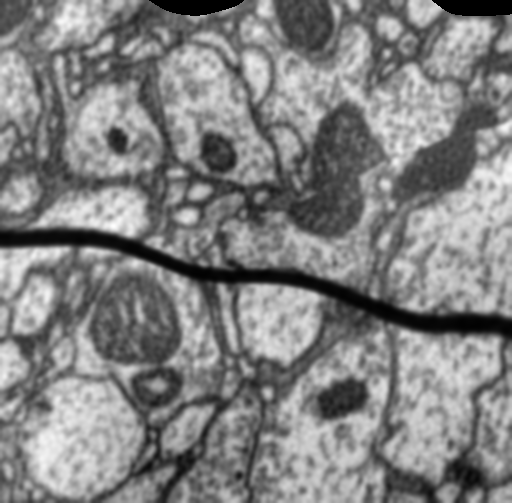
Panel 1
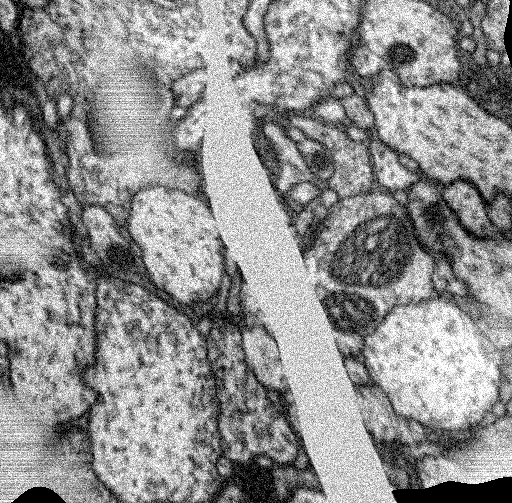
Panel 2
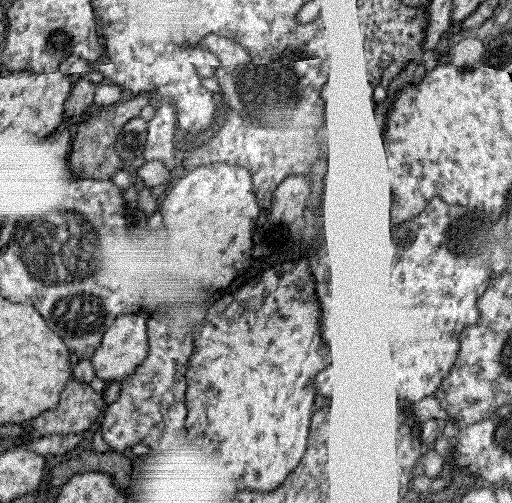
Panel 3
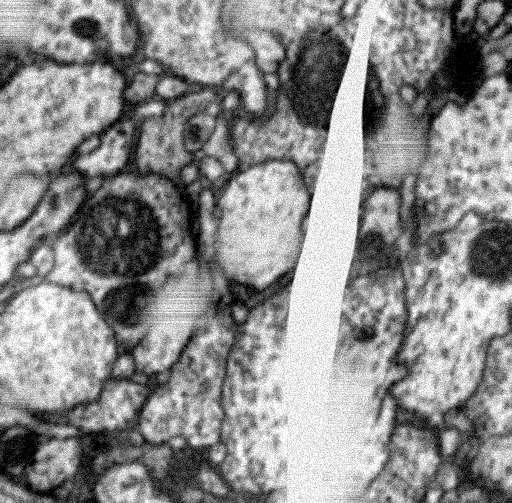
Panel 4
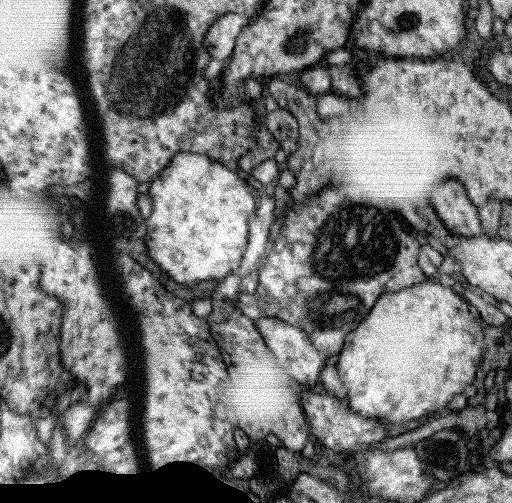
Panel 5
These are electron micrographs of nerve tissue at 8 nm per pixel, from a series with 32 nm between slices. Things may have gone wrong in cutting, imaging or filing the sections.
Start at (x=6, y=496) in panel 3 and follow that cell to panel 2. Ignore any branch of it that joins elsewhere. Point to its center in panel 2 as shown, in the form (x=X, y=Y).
(x=440, y=477)

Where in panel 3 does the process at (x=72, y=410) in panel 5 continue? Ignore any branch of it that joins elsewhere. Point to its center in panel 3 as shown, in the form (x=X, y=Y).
(x=429, y=432)

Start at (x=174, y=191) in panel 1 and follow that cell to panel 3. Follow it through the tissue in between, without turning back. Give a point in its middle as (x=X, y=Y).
(x=82, y=92)

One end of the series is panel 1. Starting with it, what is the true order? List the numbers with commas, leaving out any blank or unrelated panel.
1, 5, 4, 2, 3

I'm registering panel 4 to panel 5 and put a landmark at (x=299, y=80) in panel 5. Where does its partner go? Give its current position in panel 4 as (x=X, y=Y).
(x=186, y=88)

